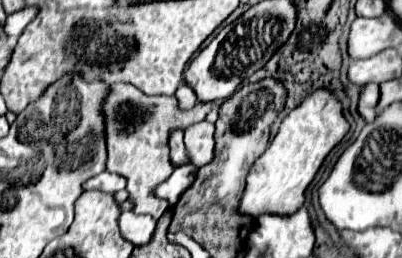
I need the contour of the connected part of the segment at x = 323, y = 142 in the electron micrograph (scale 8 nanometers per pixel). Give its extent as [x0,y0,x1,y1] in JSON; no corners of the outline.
[240,89,350,217]

